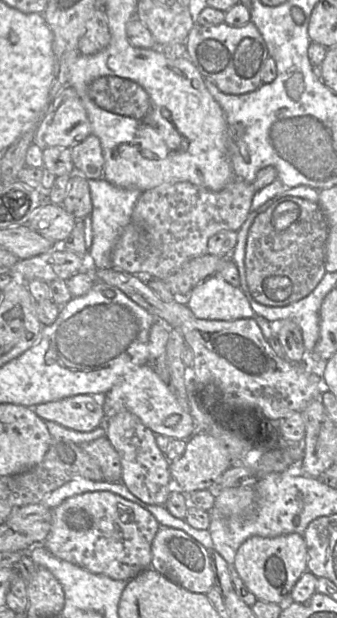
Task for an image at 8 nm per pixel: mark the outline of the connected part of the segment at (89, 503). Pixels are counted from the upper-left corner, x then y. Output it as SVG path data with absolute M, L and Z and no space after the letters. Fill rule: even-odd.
M94 491L65 499L51 513L51 528L43 545L57 558L113 580L129 581L151 566L151 546L160 524L149 511L137 503L110 491Z

